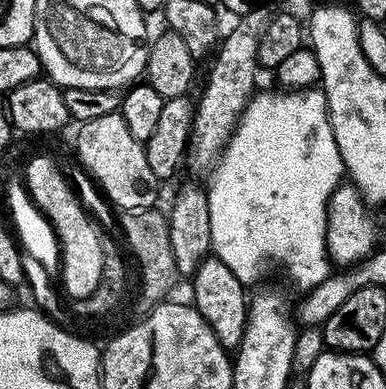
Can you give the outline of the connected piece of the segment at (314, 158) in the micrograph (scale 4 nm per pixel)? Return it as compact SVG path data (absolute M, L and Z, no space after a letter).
M312 86L300 88L298 90L278 90L279 92L256 91L251 99L243 105L243 111L239 114L239 124L235 131L231 133L227 143L224 144L222 153L210 173L211 184L206 185L207 201L209 202L209 226L211 227L211 252L245 286L251 286L254 280L259 280L267 272L270 264L280 264L287 271L287 276L299 287L299 290L310 290L316 288L333 271L330 257L327 255L326 230L327 230L327 207L331 201L331 196L341 186L339 179L344 179L345 169L343 159L337 150L337 142L333 138L333 126L329 122L327 113L327 99L322 87Z

